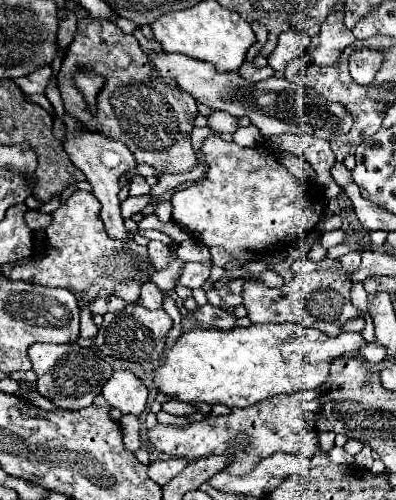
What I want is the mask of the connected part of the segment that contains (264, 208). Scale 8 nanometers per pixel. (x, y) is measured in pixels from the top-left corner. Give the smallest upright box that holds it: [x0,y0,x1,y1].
[171,135,323,253]

